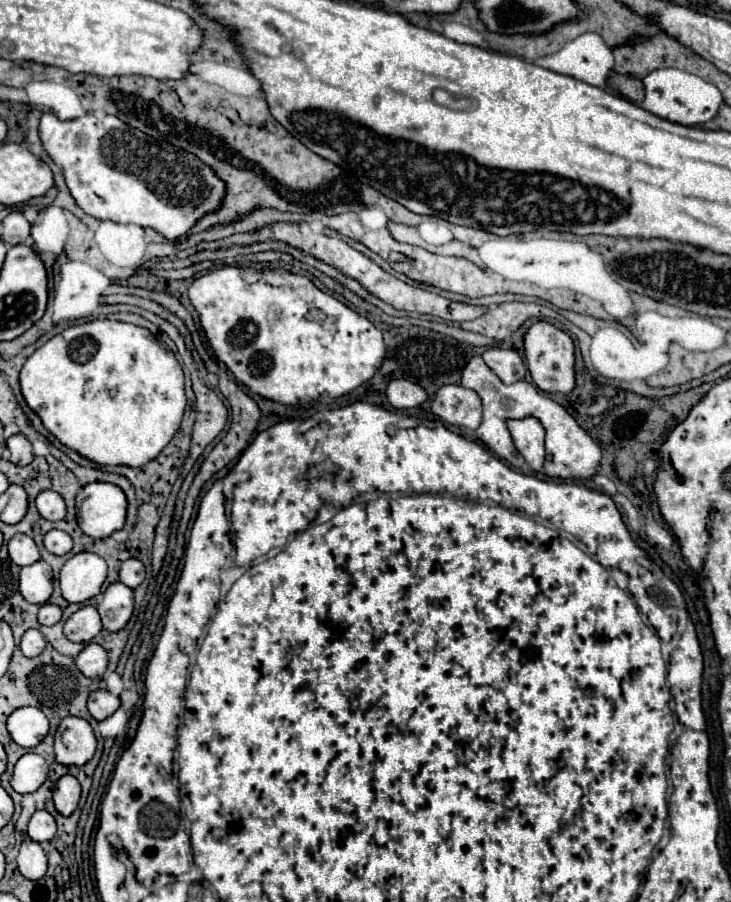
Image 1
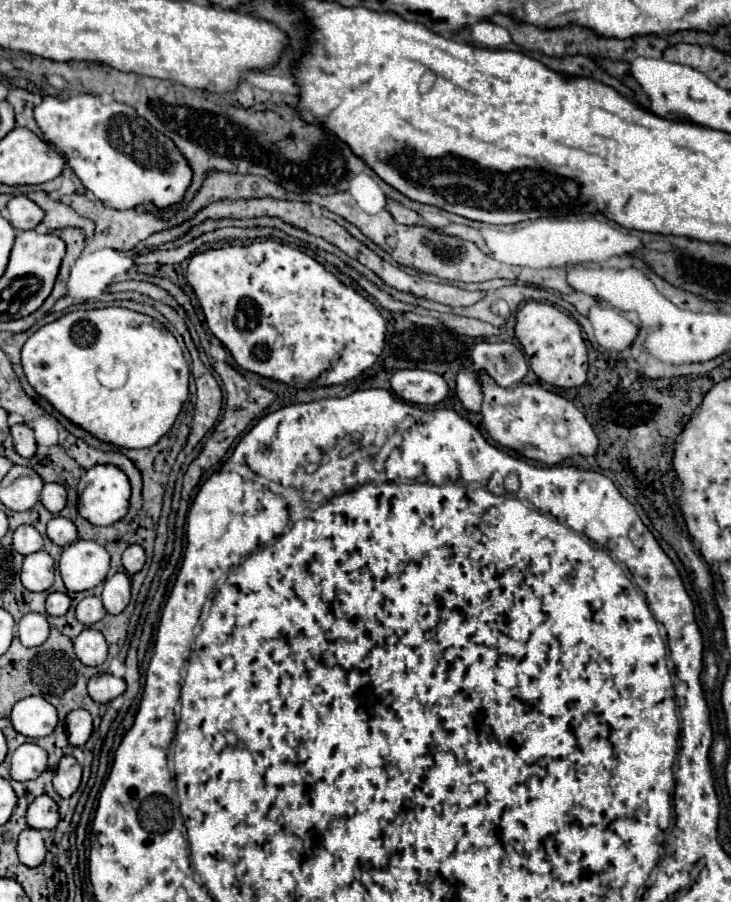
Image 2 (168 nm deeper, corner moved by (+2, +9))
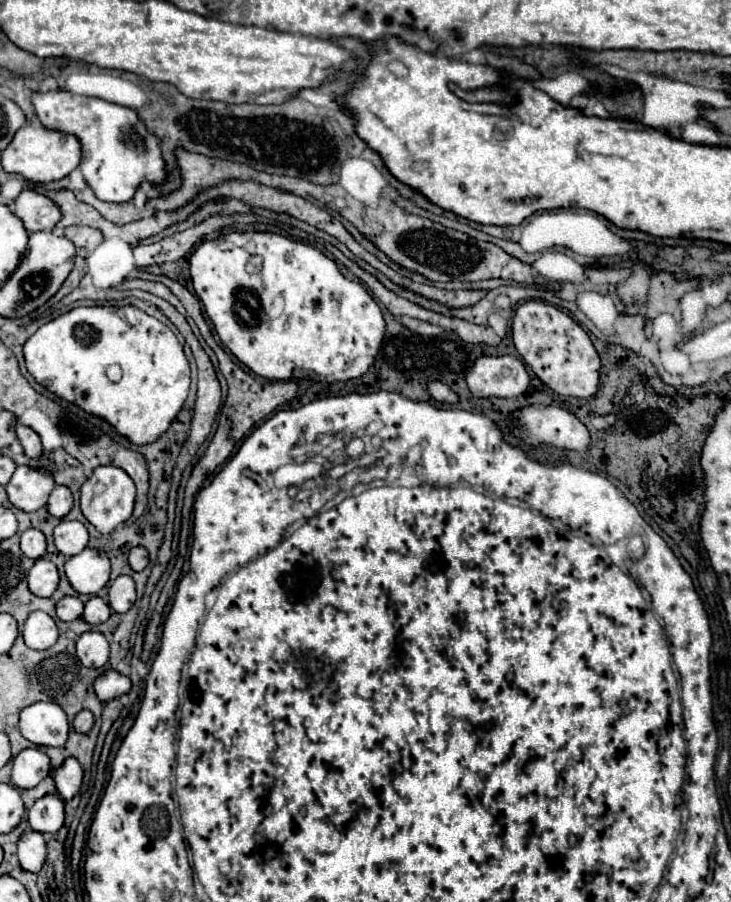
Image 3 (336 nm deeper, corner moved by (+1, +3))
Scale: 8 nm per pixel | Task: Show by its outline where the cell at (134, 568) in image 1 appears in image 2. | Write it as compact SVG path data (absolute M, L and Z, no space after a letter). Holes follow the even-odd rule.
M134 544L134 546L128 546L122 554L122 566L126 568L126 572L132 576L136 572L140 572L144 568L144 562L146 562L146 554L142 550L142 546Z

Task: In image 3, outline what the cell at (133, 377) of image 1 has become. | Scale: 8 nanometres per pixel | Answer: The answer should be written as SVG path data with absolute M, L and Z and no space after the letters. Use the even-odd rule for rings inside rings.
M77 306L43 324L23 344L23 354L27 370L39 384L53 394L75 402L83 410L105 418L133 444L149 444L157 440L171 426L189 394L189 362L177 336L163 322L135 306ZM113 364L121 366L121 378L117 382L107 376L107 368Z

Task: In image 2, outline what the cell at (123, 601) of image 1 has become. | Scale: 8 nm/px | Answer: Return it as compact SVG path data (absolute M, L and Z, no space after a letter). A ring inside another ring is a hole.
M118 572L104 582L102 604L108 614L120 614L130 602L130 580L124 572Z

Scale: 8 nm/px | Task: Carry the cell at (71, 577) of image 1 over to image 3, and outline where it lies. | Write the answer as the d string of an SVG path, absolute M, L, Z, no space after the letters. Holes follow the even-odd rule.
M85 548L65 562L65 574L79 594L97 594L109 582L109 558L105 552Z

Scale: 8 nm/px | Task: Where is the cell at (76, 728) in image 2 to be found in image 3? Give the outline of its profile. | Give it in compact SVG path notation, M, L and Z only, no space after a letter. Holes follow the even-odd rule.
M81 710L81 712L75 716L75 720L73 720L73 728L75 728L77 732L81 732L81 734L89 732L91 726L93 726L93 714L91 714L89 710Z

